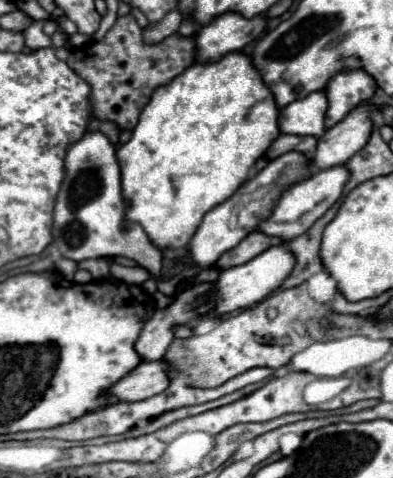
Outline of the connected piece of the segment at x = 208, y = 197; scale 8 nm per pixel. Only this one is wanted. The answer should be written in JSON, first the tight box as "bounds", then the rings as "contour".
{"bounds":[117,52,279,250],"contour":[[[231,52],[211,64],[193,64],[169,84],[159,86],[143,108],[129,142],[117,150],[121,190],[129,204],[125,208],[125,222],[141,224],[151,244],[159,250],[185,248],[203,216],[225,202],[249,178],[253,164],[279,136],[279,126],[275,122],[279,110],[275,110],[267,86],[259,82],[259,74],[251,70],[247,58],[249,56],[241,52]]]}

